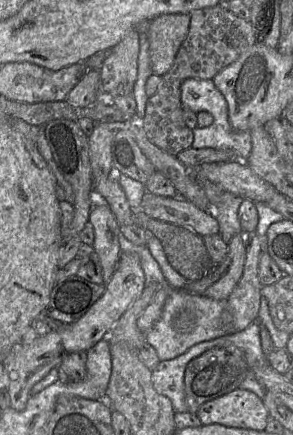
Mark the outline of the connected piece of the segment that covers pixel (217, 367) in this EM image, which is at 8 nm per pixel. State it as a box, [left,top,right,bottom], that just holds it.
[184,346,249,414]

